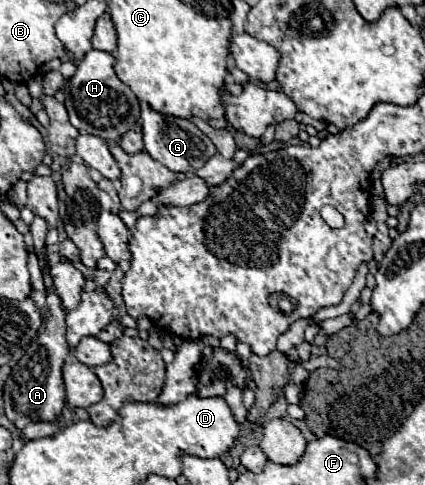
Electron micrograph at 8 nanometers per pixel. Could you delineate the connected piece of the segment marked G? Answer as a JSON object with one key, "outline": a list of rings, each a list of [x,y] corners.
{"outline":[[[140,102],[140,106],[142,106],[142,132],[144,132],[146,152],[156,162],[164,164],[168,170],[194,174],[198,168],[202,168],[216,154],[216,146],[212,144],[212,140],[204,132],[200,132],[192,124],[192,120],[164,116],[164,114],[152,110],[146,102]]]}

